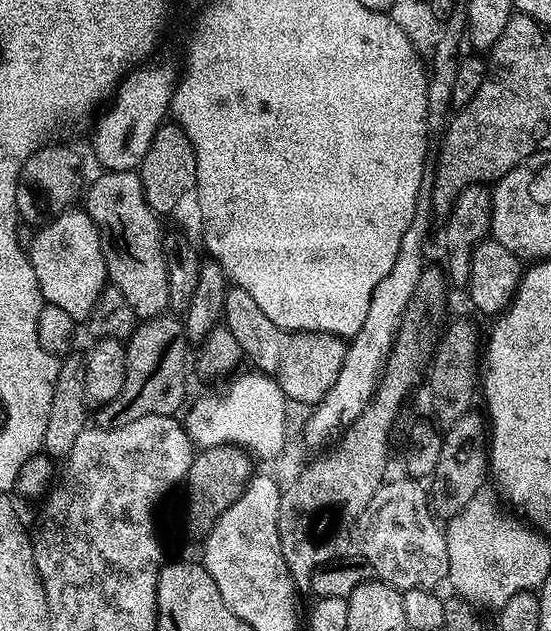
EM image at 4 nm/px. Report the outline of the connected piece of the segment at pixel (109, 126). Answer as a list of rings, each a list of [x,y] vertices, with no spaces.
[[[150,63],[127,71],[113,93],[114,105],[107,110],[106,116],[99,118],[94,128],[94,156],[107,172],[137,169],[144,154],[148,154],[148,146],[152,146],[156,130],[167,119],[176,87],[176,72],[162,64]]]

